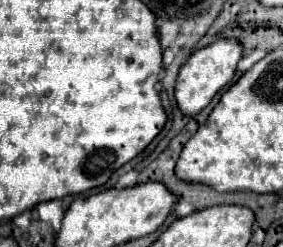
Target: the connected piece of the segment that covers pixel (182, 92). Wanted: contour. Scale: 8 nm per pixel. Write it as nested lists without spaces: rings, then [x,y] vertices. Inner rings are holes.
[[[218,40],[206,48],[196,50],[180,68],[176,86],[174,86],[174,98],[178,102],[178,108],[184,116],[196,116],[202,108],[210,104],[210,100],[220,92],[236,72],[236,64],[242,58],[242,44],[236,40]]]

